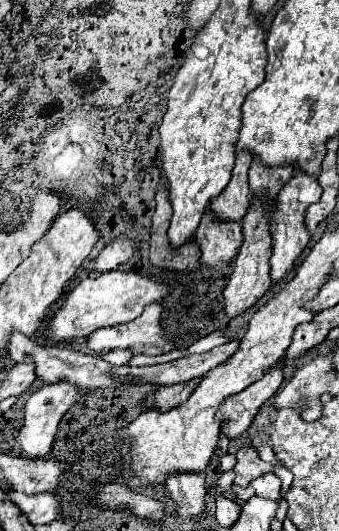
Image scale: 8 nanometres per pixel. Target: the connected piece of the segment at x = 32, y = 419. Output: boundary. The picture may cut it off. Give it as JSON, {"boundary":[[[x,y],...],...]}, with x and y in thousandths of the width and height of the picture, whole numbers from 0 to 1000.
{"boundary":[[[171,718],[171,721],[153,721],[153,725],[130,725],[130,729],[112,733],[106,740],[94,740],[88,751],[77,755],[77,766],[71,766],[71,770],[77,770],[71,804],[59,808],[59,819],[53,819],[59,846],[65,846],[88,864],[112,864],[112,861],[142,857],[177,789],[183,789],[183,785],[195,782],[195,774],[201,774],[242,744],[254,744],[254,740],[260,740],[254,733],[236,733],[236,729],[224,729],[218,721],[195,721],[195,718]]]}

